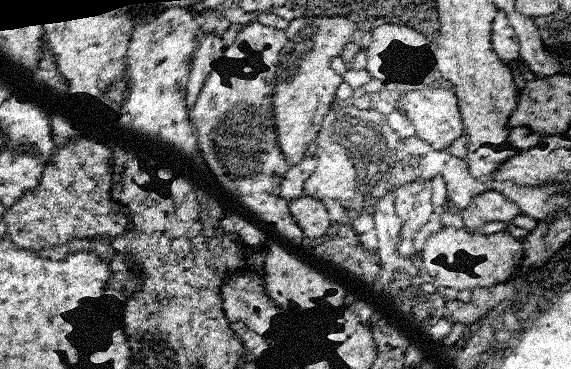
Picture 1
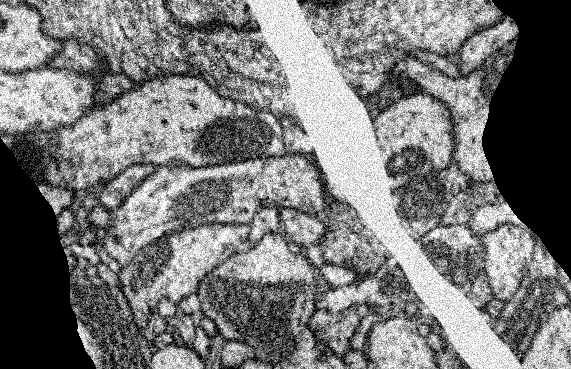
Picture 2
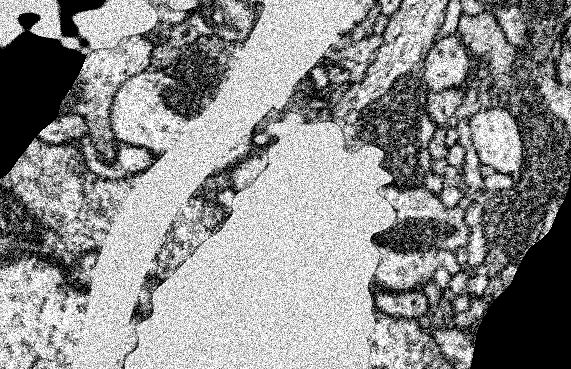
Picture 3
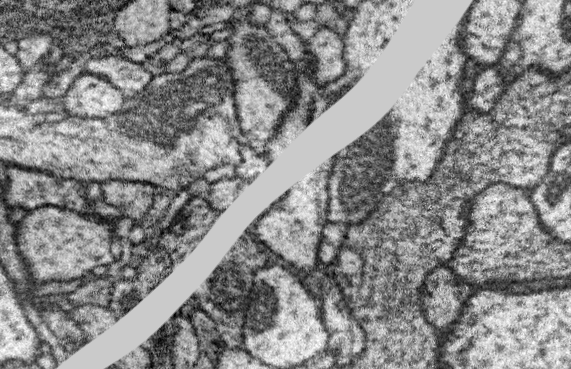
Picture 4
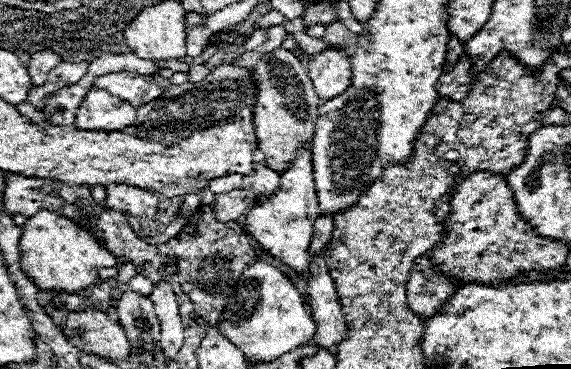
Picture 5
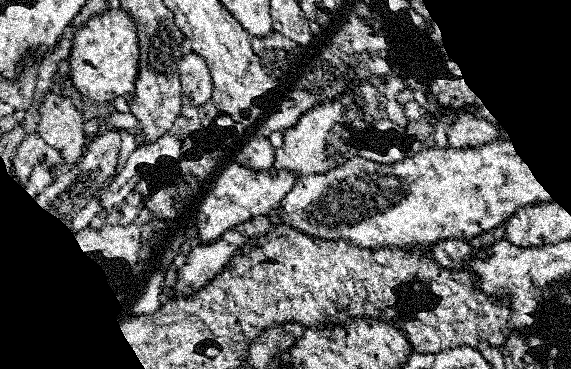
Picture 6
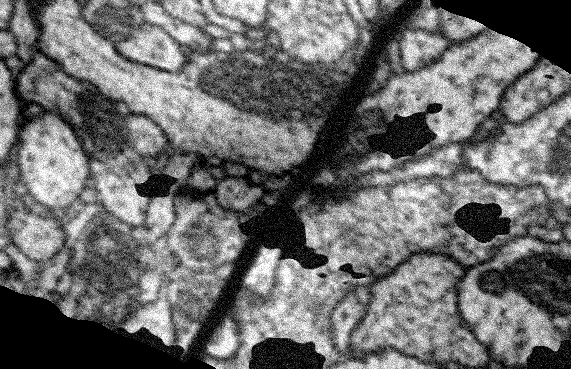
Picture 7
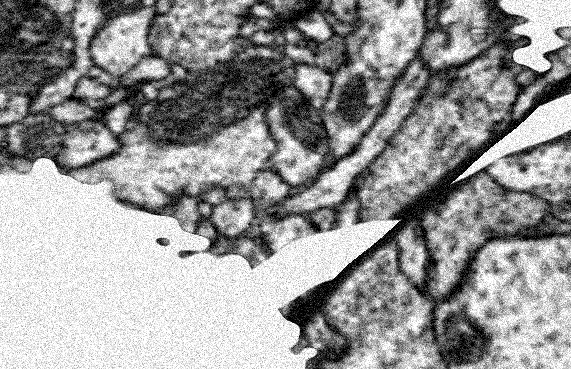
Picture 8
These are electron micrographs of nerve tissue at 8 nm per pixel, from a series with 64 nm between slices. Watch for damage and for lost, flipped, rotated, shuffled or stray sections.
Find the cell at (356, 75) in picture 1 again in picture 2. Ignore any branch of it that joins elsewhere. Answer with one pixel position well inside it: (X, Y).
(187, 331)

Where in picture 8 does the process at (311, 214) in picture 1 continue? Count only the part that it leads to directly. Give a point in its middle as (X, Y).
(232, 217)

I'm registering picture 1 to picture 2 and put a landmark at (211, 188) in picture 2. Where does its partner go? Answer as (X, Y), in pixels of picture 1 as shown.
(233, 160)

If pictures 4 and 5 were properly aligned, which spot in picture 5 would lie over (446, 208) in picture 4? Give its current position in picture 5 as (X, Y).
(433, 196)

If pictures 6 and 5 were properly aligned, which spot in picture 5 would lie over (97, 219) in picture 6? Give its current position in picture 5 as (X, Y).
(182, 361)

